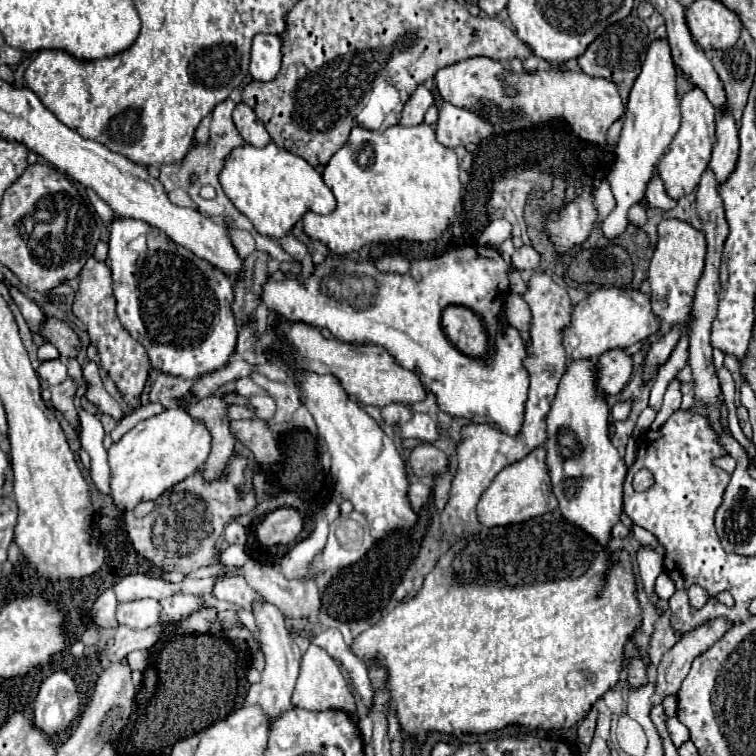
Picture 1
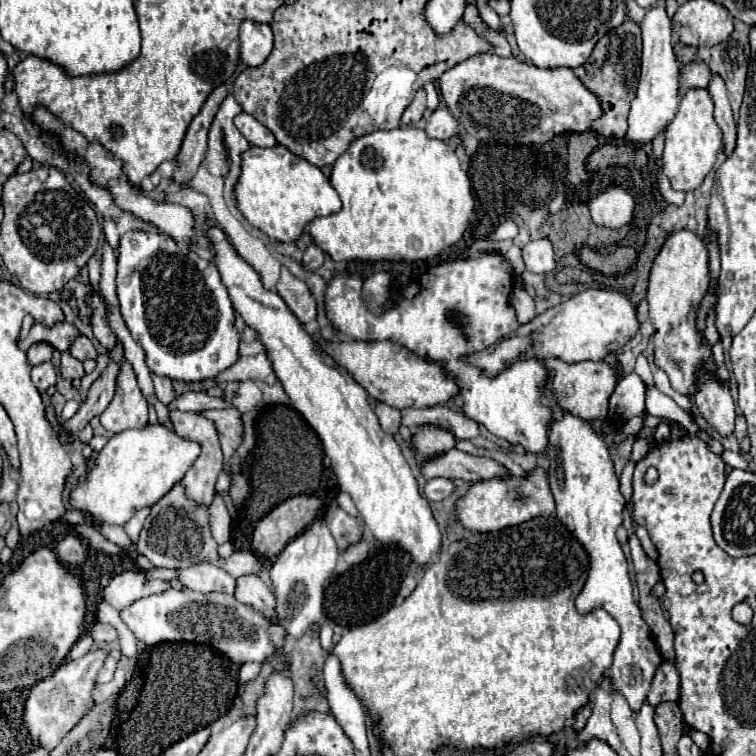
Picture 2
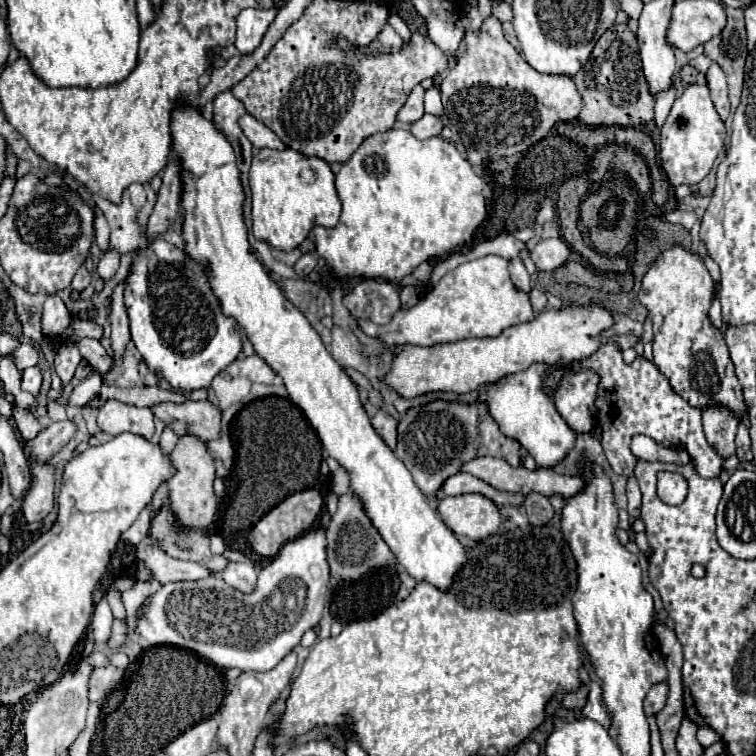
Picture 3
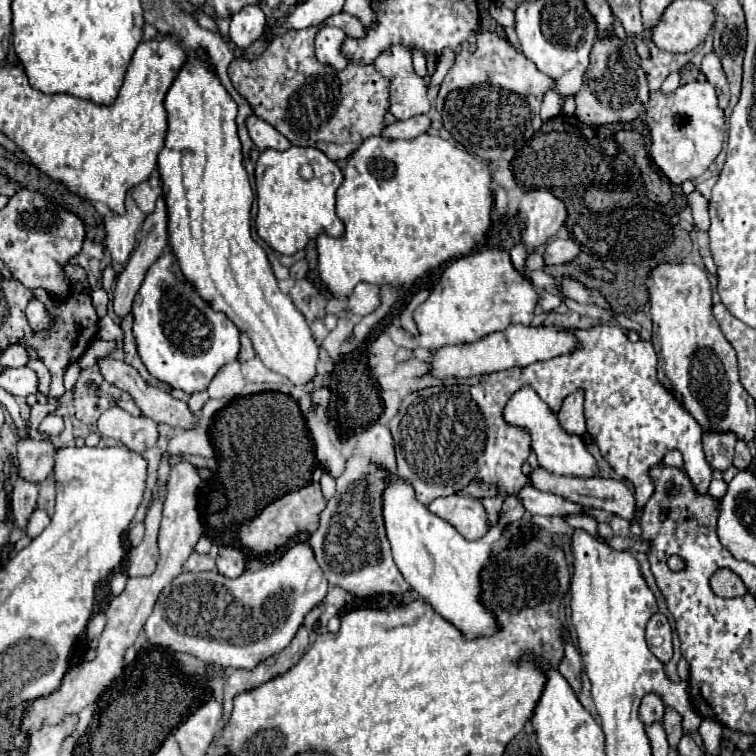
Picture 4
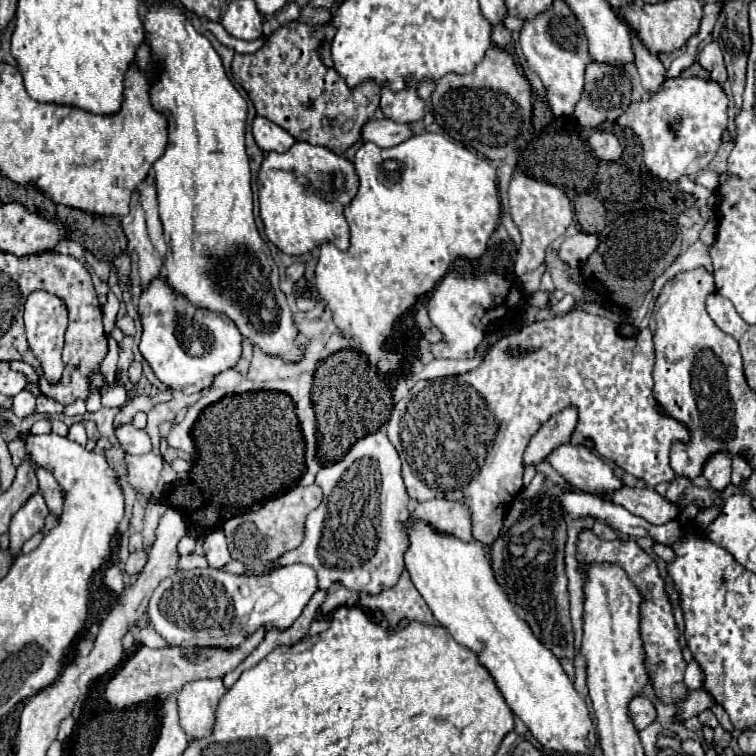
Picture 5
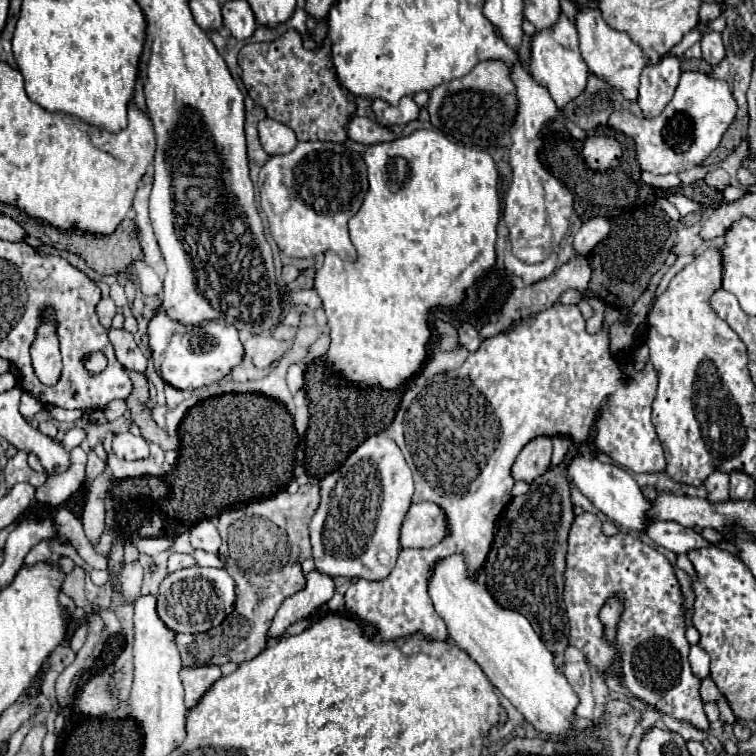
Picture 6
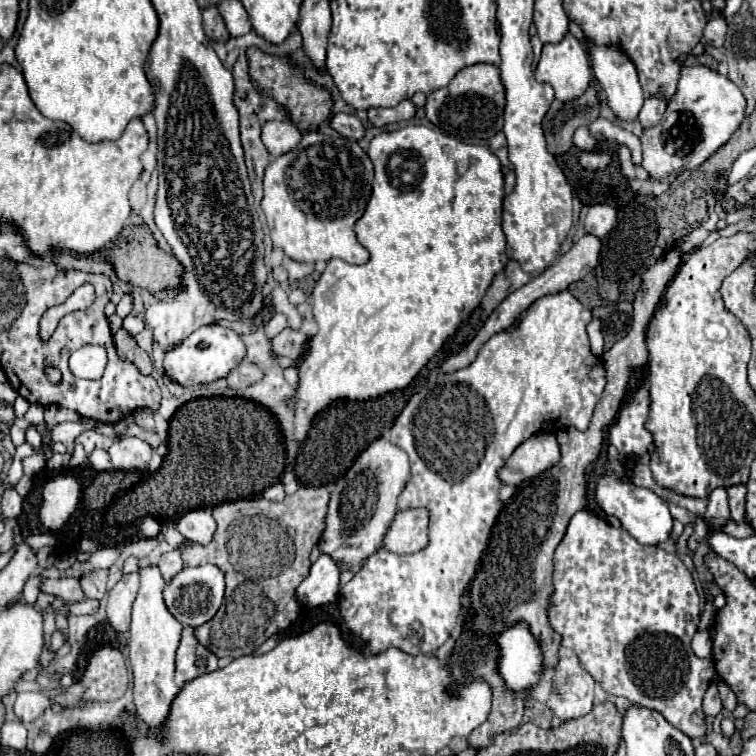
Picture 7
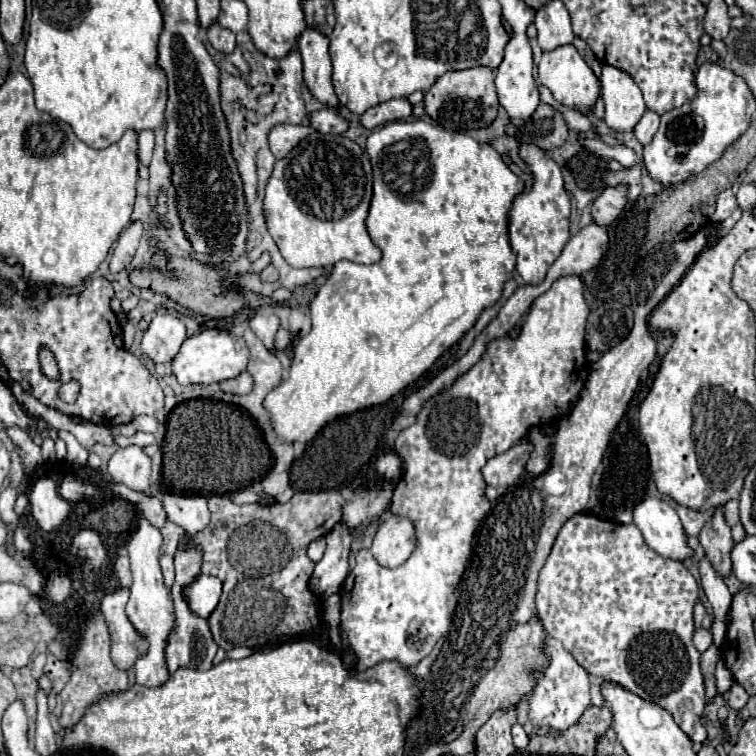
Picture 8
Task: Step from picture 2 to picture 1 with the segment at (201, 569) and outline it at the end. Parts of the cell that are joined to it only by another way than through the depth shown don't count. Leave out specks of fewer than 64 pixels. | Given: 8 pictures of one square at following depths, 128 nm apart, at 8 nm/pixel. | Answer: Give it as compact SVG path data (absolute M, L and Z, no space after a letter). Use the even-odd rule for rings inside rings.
M220 576L212 588L212 596L218 600L234 602L246 610L252 610L254 596L260 596L254 592L242 576Z

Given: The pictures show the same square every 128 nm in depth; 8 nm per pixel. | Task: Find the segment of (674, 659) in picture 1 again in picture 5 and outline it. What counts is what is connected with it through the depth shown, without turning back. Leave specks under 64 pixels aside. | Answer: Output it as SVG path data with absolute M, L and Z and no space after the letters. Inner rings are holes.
M636 696L630 700L628 714L630 714L630 720L632 720L636 730L642 730L656 720L656 710L654 710L652 702L644 696Z

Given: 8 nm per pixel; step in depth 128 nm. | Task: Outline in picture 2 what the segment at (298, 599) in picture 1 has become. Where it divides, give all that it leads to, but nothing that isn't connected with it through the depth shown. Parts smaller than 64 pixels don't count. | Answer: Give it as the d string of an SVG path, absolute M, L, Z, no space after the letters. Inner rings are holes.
M176 484L168 494L158 500L150 516L146 518L146 524L140 532L138 540L138 550L154 564L162 568L182 568L182 564L200 564L200 562L210 562L218 564L222 570L232 574L234 578L242 576L242 572L258 572L262 566L256 554L232 554L226 560L218 556L216 552L218 544L214 542L208 526L208 508L202 508L194 504L192 500L186 500L182 484Z

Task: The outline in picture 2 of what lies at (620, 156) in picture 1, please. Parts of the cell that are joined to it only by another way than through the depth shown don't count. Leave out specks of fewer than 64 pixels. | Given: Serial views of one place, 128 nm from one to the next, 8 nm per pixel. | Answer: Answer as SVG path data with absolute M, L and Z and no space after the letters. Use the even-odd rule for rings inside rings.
M664 6L650 8L640 24L642 28L642 74L638 94L628 116L626 138L638 144L652 142L654 136L670 124L678 112L678 62L672 48L672 22Z

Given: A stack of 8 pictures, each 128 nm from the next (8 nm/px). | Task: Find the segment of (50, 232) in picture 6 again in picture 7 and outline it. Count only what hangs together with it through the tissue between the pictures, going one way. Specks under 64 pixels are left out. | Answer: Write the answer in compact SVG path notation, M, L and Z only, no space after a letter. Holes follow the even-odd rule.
M126 226L124 236L126 236L126 240L122 244L108 250L108 260L114 264L120 280L132 284L134 288L144 288L148 292L160 292L160 290L176 292L176 290L180 290L184 266L172 254L164 252L156 244L150 230L138 228L138 226Z

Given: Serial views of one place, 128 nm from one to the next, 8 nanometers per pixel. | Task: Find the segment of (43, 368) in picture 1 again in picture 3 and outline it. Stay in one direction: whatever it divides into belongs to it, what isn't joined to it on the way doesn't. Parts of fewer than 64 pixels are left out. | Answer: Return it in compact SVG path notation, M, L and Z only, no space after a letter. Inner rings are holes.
M38 366L22 370L22 382L20 382L22 390L26 390L26 392L36 396L40 392L40 384L42 384L42 372L40 372Z

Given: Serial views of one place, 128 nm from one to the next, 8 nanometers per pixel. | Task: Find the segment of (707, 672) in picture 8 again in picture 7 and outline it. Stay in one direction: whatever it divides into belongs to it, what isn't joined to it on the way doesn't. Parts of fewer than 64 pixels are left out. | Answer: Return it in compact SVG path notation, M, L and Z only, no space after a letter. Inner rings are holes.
M714 674L714 680L704 694L704 714L706 716L716 716L722 710L722 700L718 696L718 682L720 682L718 674Z

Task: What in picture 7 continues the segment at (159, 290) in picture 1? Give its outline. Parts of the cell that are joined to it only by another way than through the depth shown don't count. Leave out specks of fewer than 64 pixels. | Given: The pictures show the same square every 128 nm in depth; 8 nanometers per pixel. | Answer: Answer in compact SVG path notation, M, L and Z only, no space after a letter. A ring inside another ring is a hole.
M218 324L202 326L202 330L192 332L178 348L166 352L164 368L172 382L182 386L194 386L194 384L208 384L218 378L226 378L246 356L246 348L242 338L230 330L222 328Z

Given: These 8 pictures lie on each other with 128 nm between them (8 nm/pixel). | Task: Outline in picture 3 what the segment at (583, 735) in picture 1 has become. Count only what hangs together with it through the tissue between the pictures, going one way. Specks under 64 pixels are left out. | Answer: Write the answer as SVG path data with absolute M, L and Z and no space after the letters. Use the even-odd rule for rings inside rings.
M580 684L580 688L576 692L562 694L562 702L568 710L580 710L586 704L586 696L588 696L588 686Z

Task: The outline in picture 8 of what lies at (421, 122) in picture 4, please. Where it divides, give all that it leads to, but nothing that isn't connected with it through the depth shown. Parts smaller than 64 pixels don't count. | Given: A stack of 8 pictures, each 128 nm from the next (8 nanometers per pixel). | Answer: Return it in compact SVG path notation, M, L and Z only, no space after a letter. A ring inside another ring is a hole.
M322 108L310 112L308 124L322 134L342 134L348 128L348 122L334 108Z

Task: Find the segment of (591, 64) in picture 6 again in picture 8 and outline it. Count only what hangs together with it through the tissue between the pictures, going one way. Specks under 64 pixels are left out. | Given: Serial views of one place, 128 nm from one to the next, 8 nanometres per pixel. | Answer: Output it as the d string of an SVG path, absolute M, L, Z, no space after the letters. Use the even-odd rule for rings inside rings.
M604 64L602 66L602 100L606 108L604 122L614 132L632 132L642 114L646 112L646 104L642 100L642 92L636 82L622 70Z

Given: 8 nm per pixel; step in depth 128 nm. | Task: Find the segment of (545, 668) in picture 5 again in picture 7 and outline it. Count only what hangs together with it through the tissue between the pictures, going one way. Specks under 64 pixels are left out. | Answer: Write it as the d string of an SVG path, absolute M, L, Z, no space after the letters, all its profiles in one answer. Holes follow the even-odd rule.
M518 622L498 634L496 638L500 648L498 670L510 690L532 690L542 676L542 652L534 640L530 628Z

